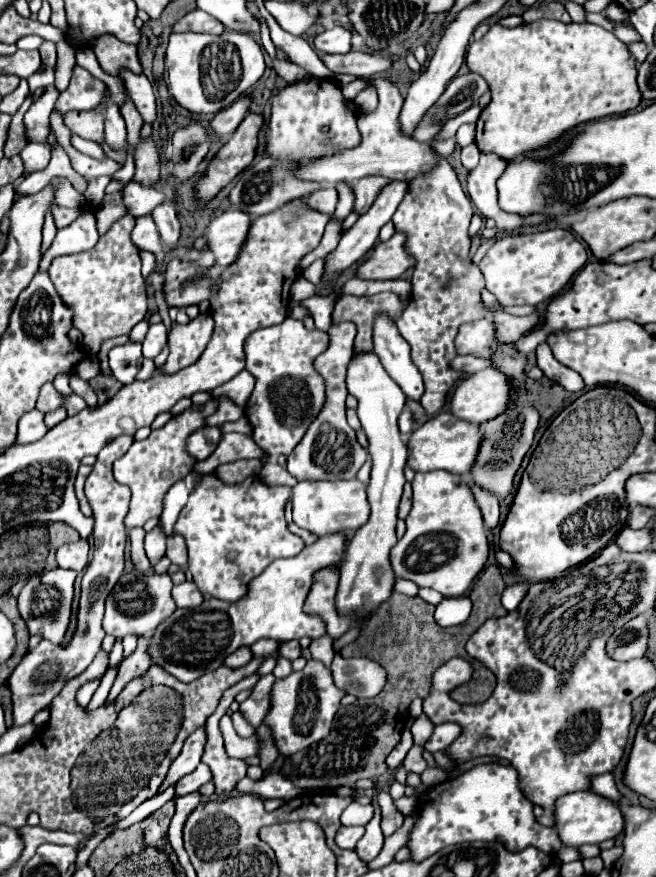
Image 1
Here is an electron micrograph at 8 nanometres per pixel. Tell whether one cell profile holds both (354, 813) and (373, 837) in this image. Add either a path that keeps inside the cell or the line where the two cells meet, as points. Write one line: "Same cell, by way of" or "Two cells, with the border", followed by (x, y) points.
Two cells, with the border (364, 827), (368, 825), (368, 823), (374, 818), (375, 807), (372, 804)

